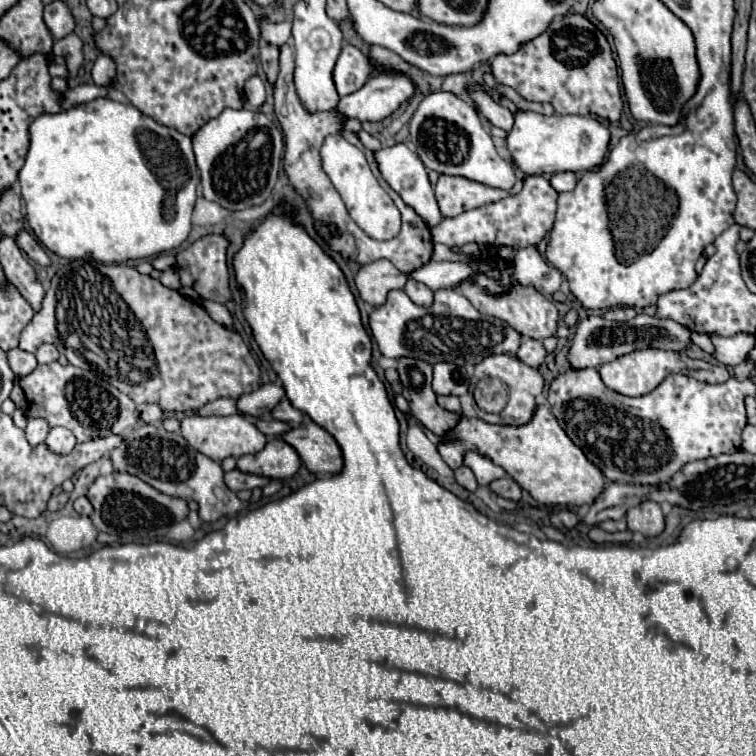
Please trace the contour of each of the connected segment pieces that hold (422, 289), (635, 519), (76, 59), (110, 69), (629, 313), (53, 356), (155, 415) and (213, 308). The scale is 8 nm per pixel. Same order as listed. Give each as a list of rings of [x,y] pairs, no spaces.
[[[407,278],[405,292],[407,292],[407,296],[409,296],[415,304],[419,304],[419,306],[429,306],[429,304],[433,302],[433,292],[431,292],[425,284],[421,284],[421,282],[413,280],[413,278]]]
[[[645,502],[627,512],[627,526],[631,532],[641,532],[647,538],[659,536],[665,528],[665,516],[657,502]]]
[[[69,34],[53,44],[53,54],[65,58],[67,66],[67,82],[73,84],[77,78],[77,70],[83,64],[83,42],[79,40],[77,34]]]
[[[101,54],[101,56],[95,60],[95,66],[93,66],[93,70],[91,70],[93,82],[95,82],[97,86],[101,86],[101,84],[111,84],[115,72],[117,72],[115,60],[113,60],[109,54]]]
[[[611,308],[605,312],[605,318],[613,320],[613,322],[627,322],[635,316],[637,316],[637,312],[633,308]]]
[[[43,344],[35,352],[35,358],[37,358],[39,364],[51,364],[51,362],[55,362],[59,358],[59,352],[57,352],[57,348],[53,344]]]
[[[141,404],[141,406],[137,406],[137,412],[147,424],[153,424],[153,422],[157,422],[157,420],[161,420],[165,416],[163,408],[157,406],[157,404]]]
[[[203,302],[203,308],[205,308],[205,312],[207,312],[215,322],[219,322],[221,326],[225,326],[225,328],[231,328],[231,326],[233,326],[233,318],[231,318],[229,310],[227,310],[223,304]]]

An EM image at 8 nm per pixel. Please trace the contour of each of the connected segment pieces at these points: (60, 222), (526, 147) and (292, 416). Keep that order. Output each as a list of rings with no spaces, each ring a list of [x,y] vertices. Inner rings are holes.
[[[97,98],[97,100],[91,100],[89,104],[81,104],[53,116],[39,116],[29,128],[29,138],[31,138],[31,146],[29,146],[25,164],[19,172],[19,184],[21,184],[21,194],[27,202],[29,226],[33,228],[35,236],[43,242],[47,250],[63,258],[87,258],[89,254],[97,262],[121,264],[127,260],[153,258],[161,252],[175,250],[187,238],[191,230],[191,212],[197,198],[197,180],[199,180],[199,170],[195,166],[195,156],[193,156],[189,136],[181,136],[179,132],[173,132],[173,128],[165,128],[163,124],[157,124],[153,118],[145,116],[141,110],[133,108],[131,104],[113,102],[109,98]]]
[[[529,110],[515,114],[515,126],[507,134],[507,148],[515,164],[525,174],[555,174],[555,172],[587,172],[597,170],[609,152],[609,128],[591,116],[545,116]]]
[[[283,398],[283,400],[271,410],[271,416],[273,416],[275,420],[293,422],[293,424],[301,424],[301,420],[303,420],[303,414],[301,414],[297,408],[293,408],[287,398]]]

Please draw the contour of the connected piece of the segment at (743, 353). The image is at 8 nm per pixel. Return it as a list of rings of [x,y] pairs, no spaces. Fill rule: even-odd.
[[[711,334],[709,336],[713,346],[715,346],[715,352],[713,352],[713,358],[727,366],[727,368],[733,368],[741,362],[747,360],[747,354],[753,350],[755,346],[755,336],[753,334],[737,334],[737,336],[729,336],[729,338],[723,338],[723,336],[717,336],[717,334]]]

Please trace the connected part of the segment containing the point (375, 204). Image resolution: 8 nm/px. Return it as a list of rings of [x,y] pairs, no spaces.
[[[327,136],[321,147],[321,160],[323,160],[323,168],[327,172],[327,176],[331,178],[333,186],[337,188],[337,192],[341,194],[349,216],[355,220],[355,224],[371,238],[375,240],[391,240],[399,234],[401,230],[401,214],[397,210],[397,206],[393,204],[393,200],[389,198],[389,194],[379,186],[377,178],[373,176],[365,154],[349,144],[343,136]]]

